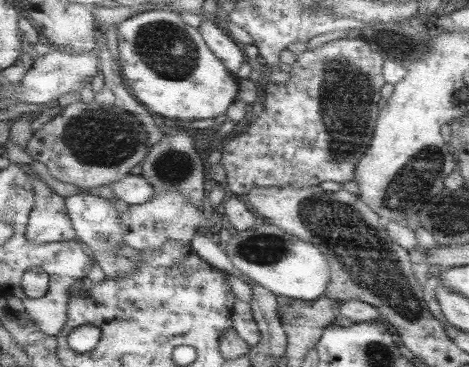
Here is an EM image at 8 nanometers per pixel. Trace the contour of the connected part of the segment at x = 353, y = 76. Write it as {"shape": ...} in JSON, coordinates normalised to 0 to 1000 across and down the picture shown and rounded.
{"shape":[[[770,98],[761,104],[736,104],[736,109],[714,109],[714,114],[701,114],[701,120],[689,120],[689,125],[676,125],[676,131],[655,131],[655,142],[646,142],[642,153],[633,153],[629,174],[620,180],[616,191],[616,218],[608,229],[574,229],[569,234],[569,251],[565,251],[565,283],[561,283],[561,305],[552,311],[548,327],[535,327],[531,349],[518,354],[514,365],[497,371],[484,392],[475,392],[475,452],[484,463],[484,501],[480,512],[488,518],[493,534],[527,534],[535,518],[544,512],[599,512],[599,507],[633,507],[633,512],[650,512],[650,507],[680,507],[684,496],[744,496],[744,490],[757,490],[757,463],[765,452],[765,441],[778,431],[783,409],[791,403],[795,392],[795,376],[800,376],[800,360],[804,360],[804,332],[812,322],[812,305],[808,305],[808,272],[812,267],[812,240],[821,234],[825,213],[821,213],[821,153],[812,142],[795,142],[791,120],[778,114]]]}

